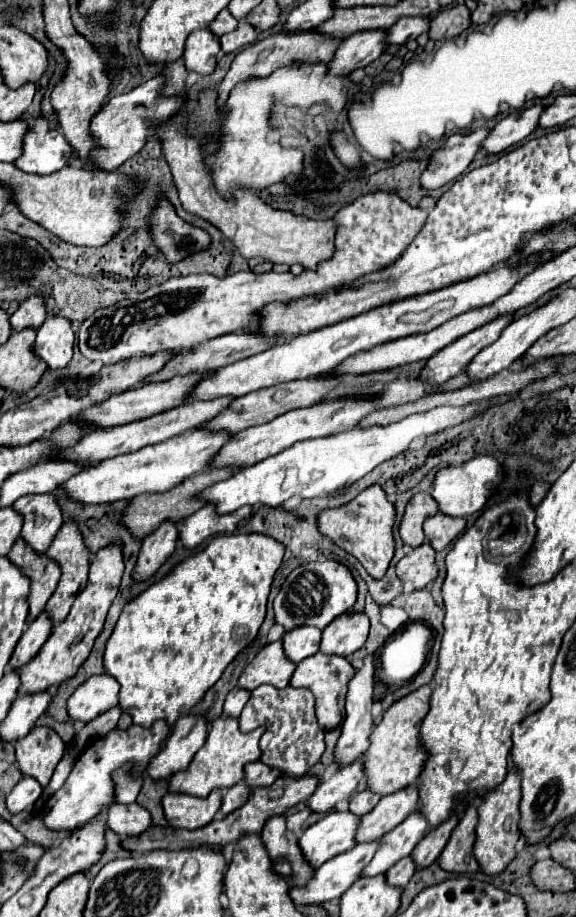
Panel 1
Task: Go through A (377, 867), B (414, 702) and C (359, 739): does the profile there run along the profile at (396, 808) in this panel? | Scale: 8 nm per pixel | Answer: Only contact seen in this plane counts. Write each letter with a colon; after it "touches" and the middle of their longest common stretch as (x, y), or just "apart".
A: touches (397, 825)
B: touches (398, 790)
C: apart

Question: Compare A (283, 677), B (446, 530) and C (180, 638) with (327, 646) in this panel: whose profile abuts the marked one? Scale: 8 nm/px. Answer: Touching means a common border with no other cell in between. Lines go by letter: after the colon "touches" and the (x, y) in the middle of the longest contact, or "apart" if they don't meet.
A: apart
B: apart
C: apart

